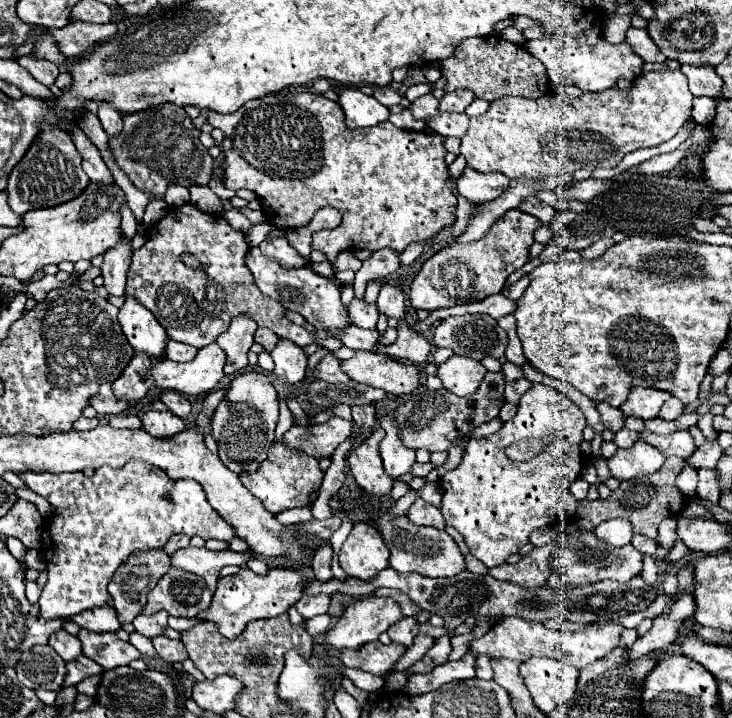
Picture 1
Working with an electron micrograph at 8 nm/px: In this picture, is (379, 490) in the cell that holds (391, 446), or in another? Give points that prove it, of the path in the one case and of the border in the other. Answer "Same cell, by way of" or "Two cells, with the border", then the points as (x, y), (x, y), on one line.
Two cells, with the border (378, 426), (385, 430), (384, 439), (380, 442), (379, 447), (383, 467), (388, 476), (395, 479)

